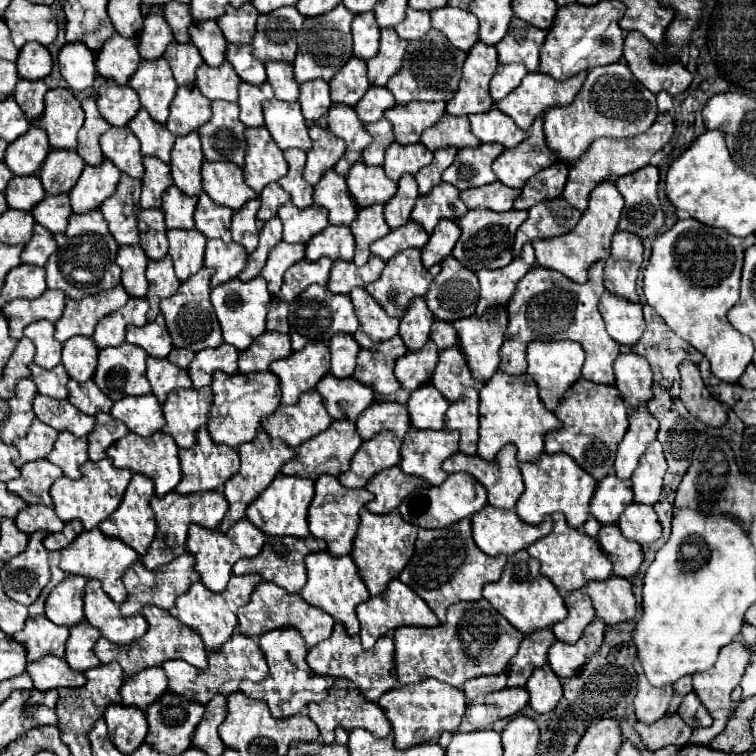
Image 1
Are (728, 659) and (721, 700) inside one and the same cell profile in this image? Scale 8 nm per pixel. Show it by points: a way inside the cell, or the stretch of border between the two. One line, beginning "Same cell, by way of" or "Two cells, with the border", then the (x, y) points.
Same cell, by way of (725, 680)

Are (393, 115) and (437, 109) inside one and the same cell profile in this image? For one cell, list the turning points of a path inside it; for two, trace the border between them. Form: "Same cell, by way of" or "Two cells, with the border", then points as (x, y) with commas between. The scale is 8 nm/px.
Same cell, by way of (431, 115)

